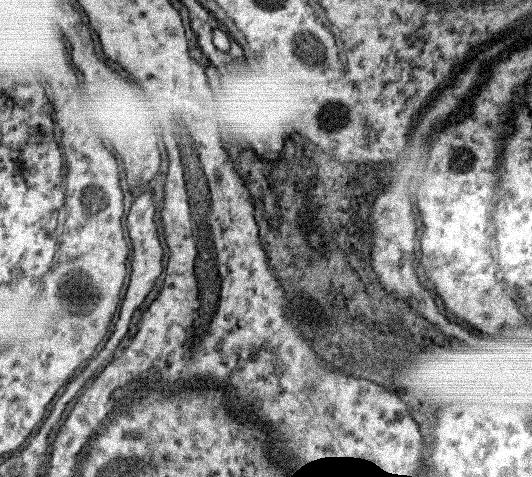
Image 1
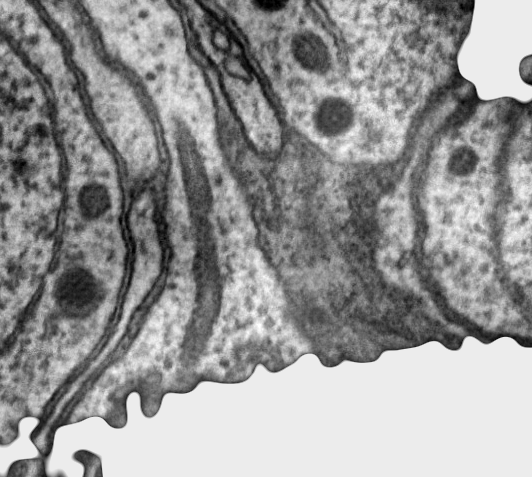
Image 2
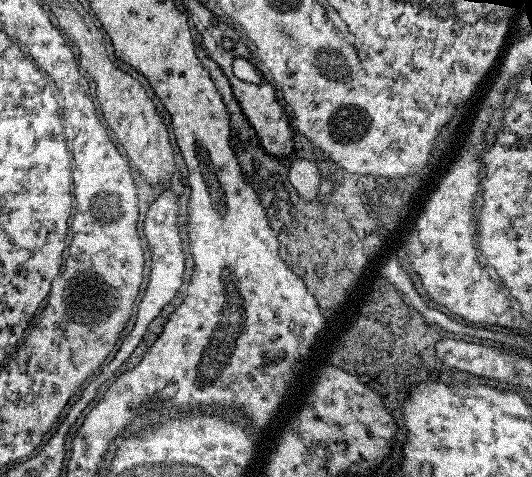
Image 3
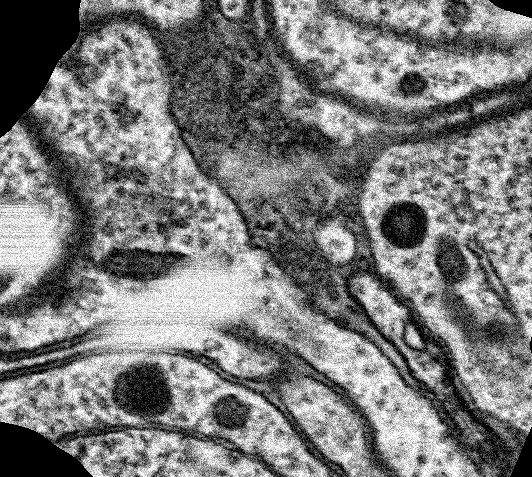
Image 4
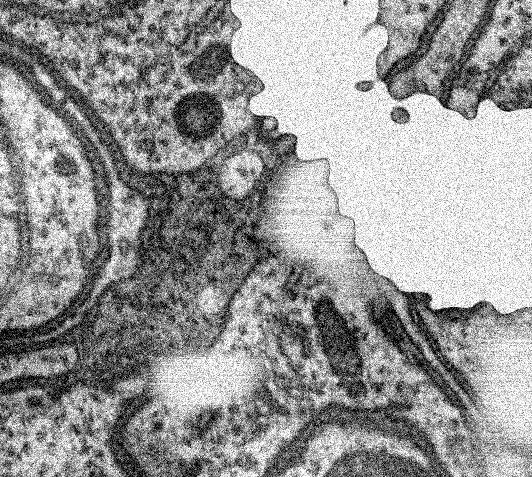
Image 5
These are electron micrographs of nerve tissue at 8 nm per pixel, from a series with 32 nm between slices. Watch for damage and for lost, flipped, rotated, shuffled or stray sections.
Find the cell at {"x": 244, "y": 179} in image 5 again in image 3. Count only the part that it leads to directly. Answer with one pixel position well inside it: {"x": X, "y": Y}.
{"x": 304, "y": 174}

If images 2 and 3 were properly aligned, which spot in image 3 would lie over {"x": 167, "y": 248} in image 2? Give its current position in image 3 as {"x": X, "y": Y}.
{"x": 188, "y": 259}

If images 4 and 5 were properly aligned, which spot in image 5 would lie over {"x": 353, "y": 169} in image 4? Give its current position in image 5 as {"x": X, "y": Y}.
{"x": 167, "y": 185}

